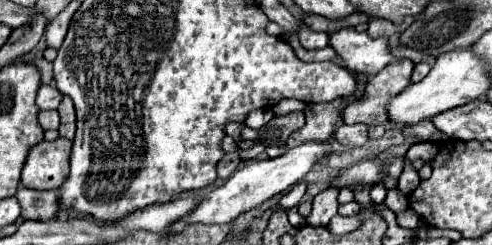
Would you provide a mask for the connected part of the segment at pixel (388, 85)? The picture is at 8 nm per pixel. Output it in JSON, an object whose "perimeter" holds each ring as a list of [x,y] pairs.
{"perimeter":[[[411,60],[391,62],[389,66],[385,66],[385,70],[371,76],[365,88],[365,96],[343,110],[343,122],[345,124],[361,122],[367,126],[377,126],[377,124],[389,126],[385,104],[411,84],[413,66],[415,64]]]}

